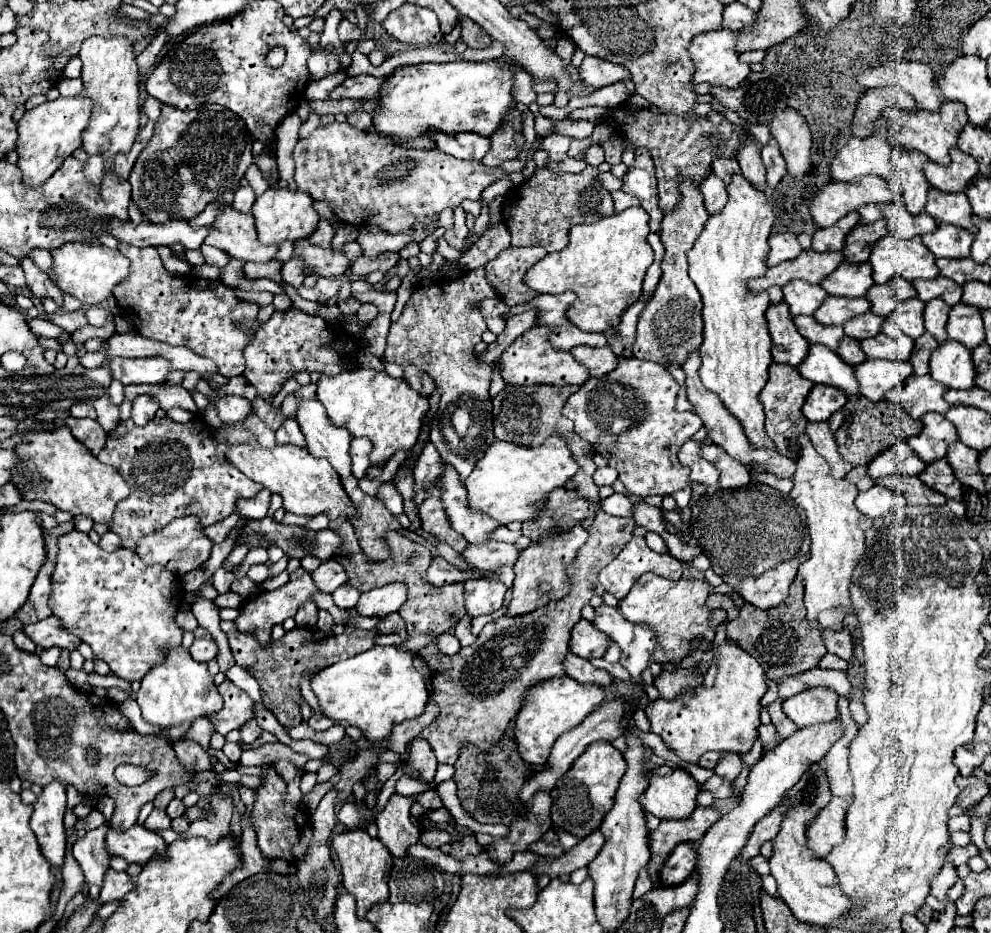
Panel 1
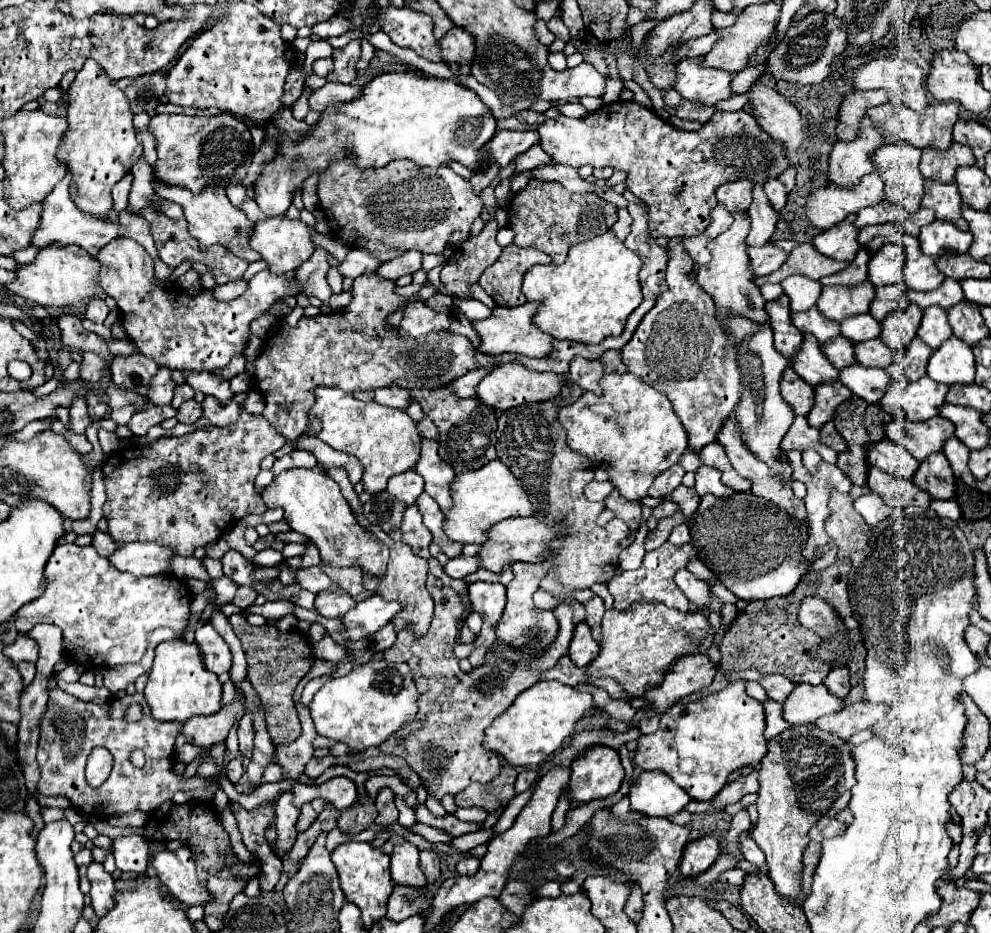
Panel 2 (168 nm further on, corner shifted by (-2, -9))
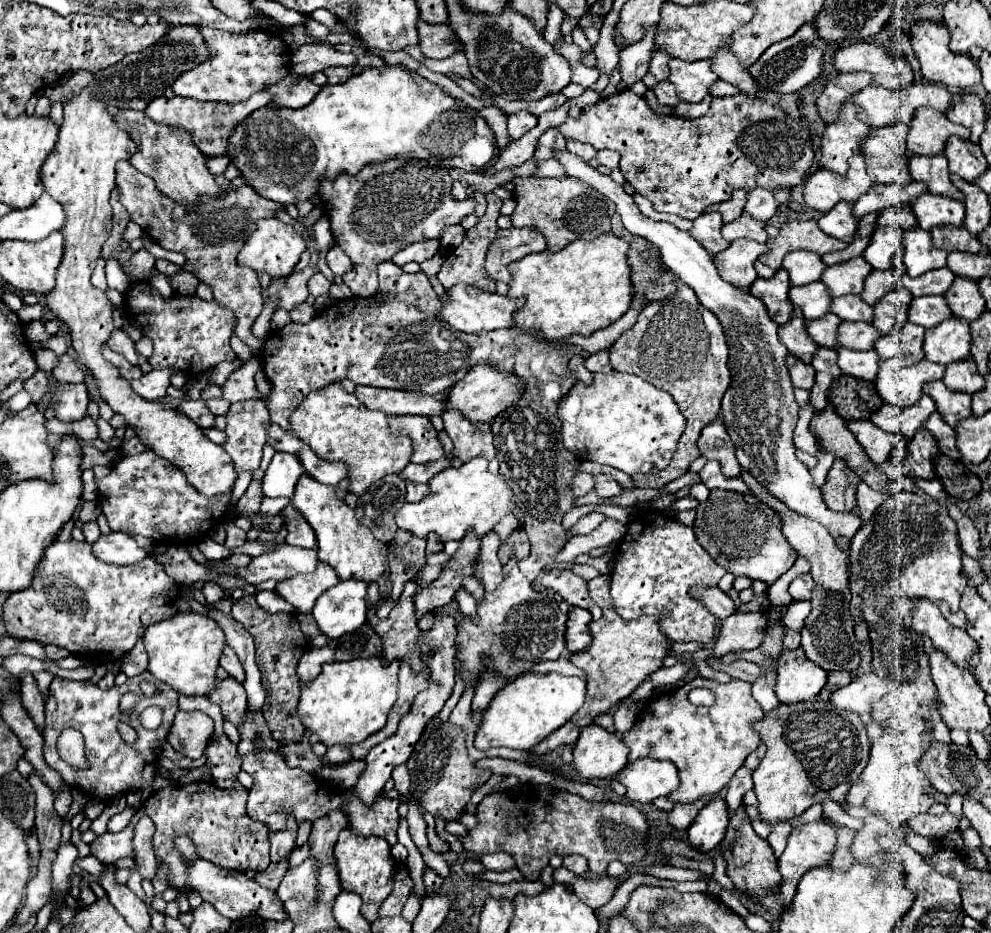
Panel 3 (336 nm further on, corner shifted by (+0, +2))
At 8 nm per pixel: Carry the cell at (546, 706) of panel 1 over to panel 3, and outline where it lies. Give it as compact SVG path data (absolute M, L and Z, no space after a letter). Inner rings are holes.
M557 672L549 674L519 674L515 680L507 682L487 706L481 726L477 728L475 748L517 748L531 750L559 726L563 726L585 702L585 682L577 676L563 676Z

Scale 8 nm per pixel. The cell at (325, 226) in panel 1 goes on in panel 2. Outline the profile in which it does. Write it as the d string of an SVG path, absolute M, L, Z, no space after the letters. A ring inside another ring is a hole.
M315 247L315 253L299 267L299 281L303 285L303 295L315 295L321 299L321 313L333 313L333 307L329 303L331 299L331 287L327 283L327 263L329 253L323 247Z

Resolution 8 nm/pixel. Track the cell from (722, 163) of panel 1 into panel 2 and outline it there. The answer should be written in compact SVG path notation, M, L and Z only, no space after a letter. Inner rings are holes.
M731 181L725 183L717 189L717 201L727 207L727 211L747 211L751 205L751 191L753 191L753 181Z

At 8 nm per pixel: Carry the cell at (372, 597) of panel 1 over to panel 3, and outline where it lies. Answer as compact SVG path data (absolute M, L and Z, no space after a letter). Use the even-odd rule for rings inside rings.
M345 580L327 590L315 602L313 616L321 634L329 640L341 638L349 630L365 624L365 592L367 584L361 580Z

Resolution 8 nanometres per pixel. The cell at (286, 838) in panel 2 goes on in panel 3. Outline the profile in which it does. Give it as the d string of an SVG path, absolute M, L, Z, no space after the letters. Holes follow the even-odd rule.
M287 820L287 828L281 832L271 832L269 842L271 842L271 862L279 862L287 858L293 848L295 848L295 838L297 838L297 822Z

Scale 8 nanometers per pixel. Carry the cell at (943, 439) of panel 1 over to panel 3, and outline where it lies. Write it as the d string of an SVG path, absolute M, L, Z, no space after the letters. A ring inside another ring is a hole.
M921 396L921 400L907 408L897 408L891 404L883 404L879 410L871 414L871 422L887 432L901 434L903 438L913 438L915 430L923 426L927 416L935 410L935 402L929 396Z

